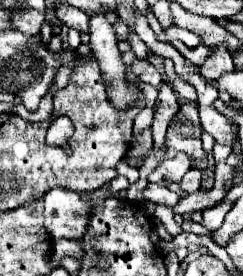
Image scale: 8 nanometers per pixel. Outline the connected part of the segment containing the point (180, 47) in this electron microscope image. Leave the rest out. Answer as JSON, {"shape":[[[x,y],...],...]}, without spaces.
{"shape":[[[173,39],[168,43],[175,47],[187,60],[199,67],[214,52],[210,47],[201,44],[194,49],[190,49],[178,40]]]}

